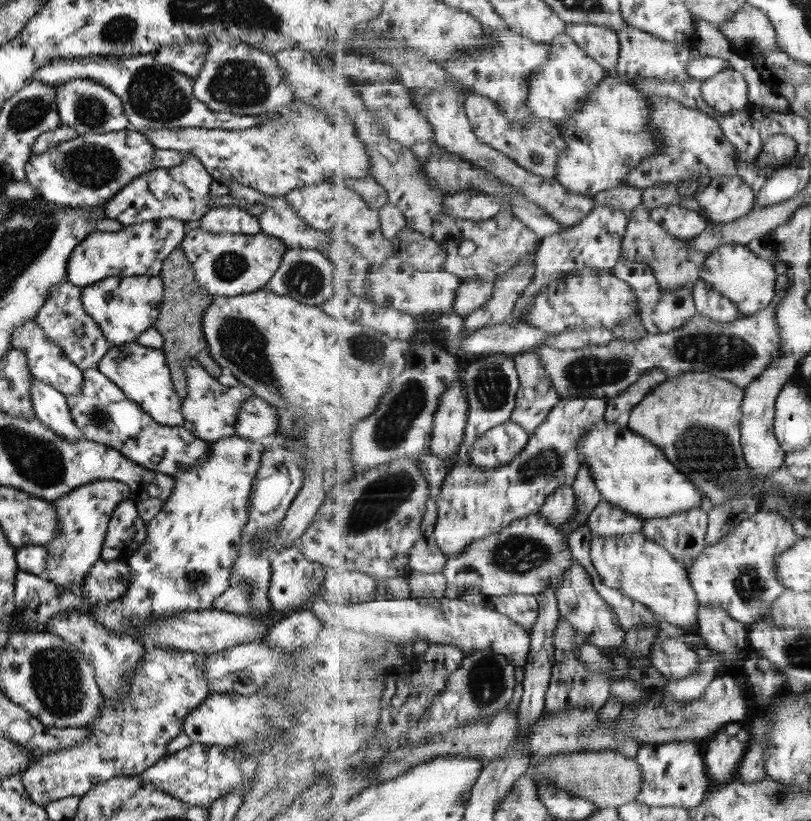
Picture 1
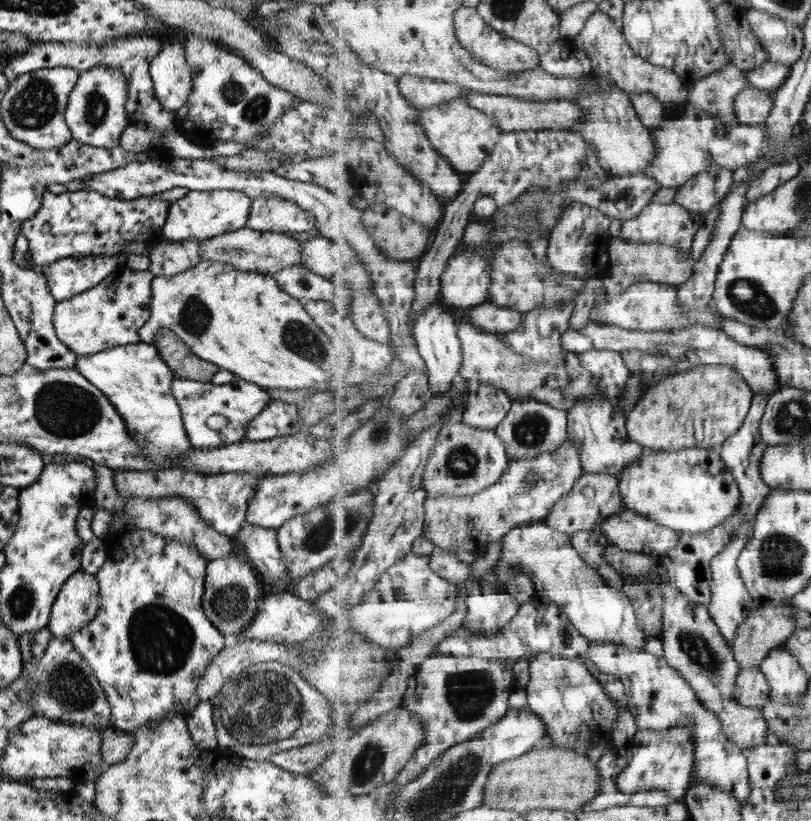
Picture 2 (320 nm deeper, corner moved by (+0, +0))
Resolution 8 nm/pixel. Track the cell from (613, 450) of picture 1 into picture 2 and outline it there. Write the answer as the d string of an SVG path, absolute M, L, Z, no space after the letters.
M718 448L675 452L647 450L618 479L626 508L679 533L713 530L738 514L742 506L741 488Z

